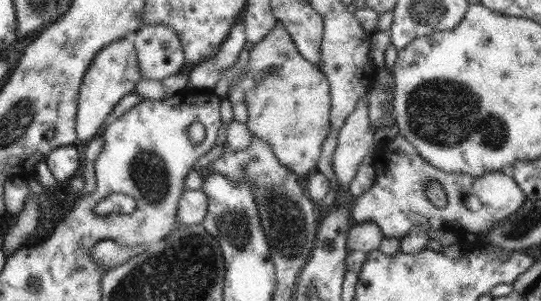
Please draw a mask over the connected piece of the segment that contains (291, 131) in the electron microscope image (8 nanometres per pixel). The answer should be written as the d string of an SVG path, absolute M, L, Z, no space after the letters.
M280 20L249 52L249 68L260 68L258 74L262 72L262 78L245 90L248 131L268 141L278 161L303 178L316 171L323 141L331 130L328 79L318 67L299 54Z

